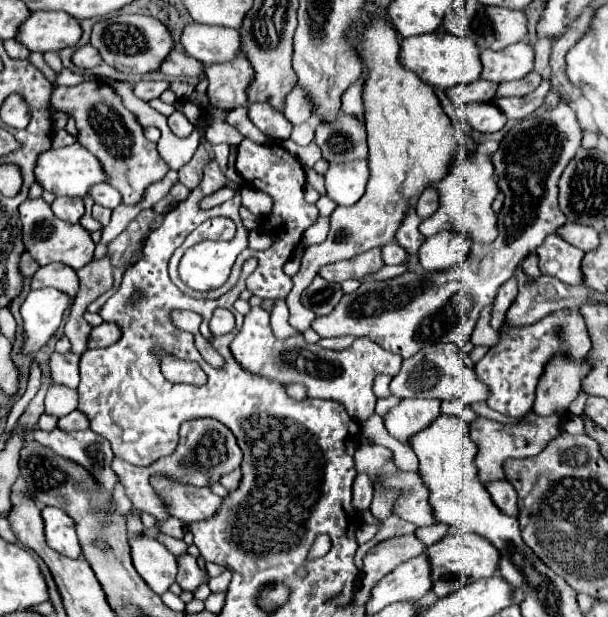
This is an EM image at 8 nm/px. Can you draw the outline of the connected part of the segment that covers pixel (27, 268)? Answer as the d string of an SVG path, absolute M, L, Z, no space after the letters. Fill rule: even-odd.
M25 251L23 257L21 257L21 261L19 261L19 271L23 273L23 277L31 277L37 269L39 269L37 263L35 263L35 261L31 259L31 255Z

